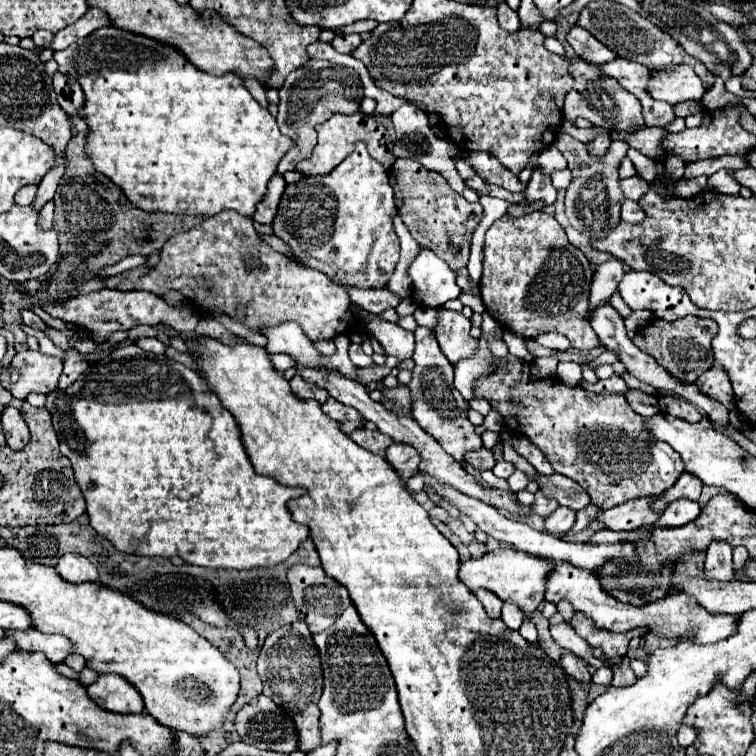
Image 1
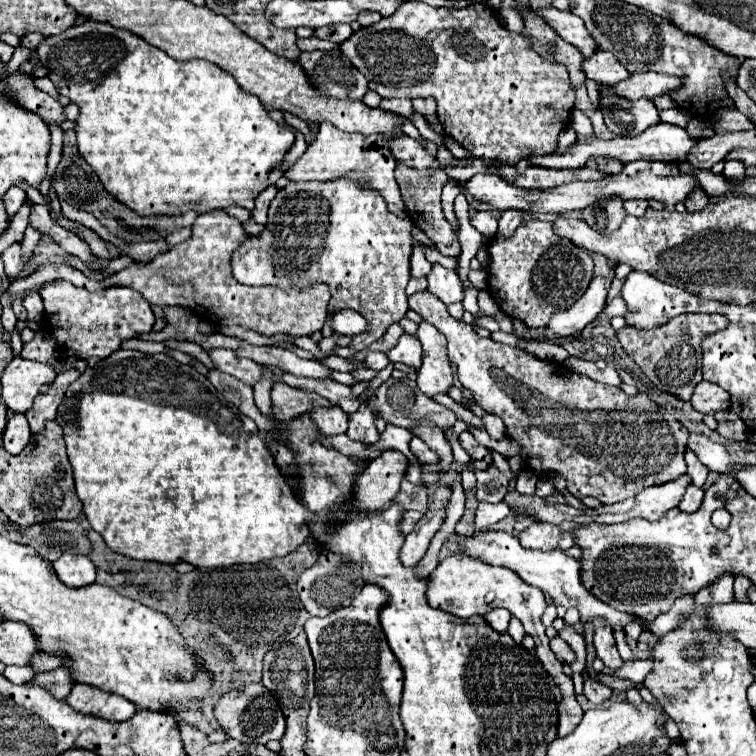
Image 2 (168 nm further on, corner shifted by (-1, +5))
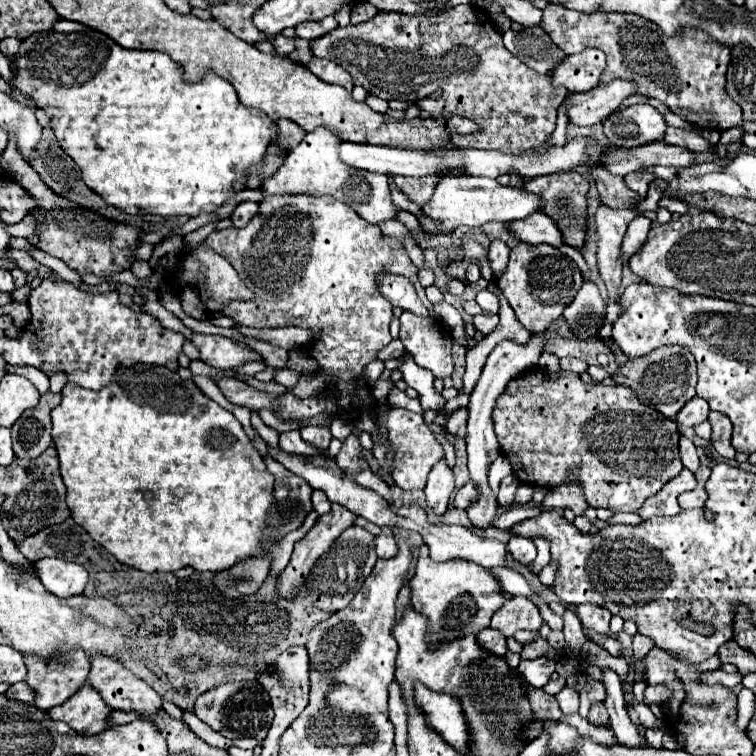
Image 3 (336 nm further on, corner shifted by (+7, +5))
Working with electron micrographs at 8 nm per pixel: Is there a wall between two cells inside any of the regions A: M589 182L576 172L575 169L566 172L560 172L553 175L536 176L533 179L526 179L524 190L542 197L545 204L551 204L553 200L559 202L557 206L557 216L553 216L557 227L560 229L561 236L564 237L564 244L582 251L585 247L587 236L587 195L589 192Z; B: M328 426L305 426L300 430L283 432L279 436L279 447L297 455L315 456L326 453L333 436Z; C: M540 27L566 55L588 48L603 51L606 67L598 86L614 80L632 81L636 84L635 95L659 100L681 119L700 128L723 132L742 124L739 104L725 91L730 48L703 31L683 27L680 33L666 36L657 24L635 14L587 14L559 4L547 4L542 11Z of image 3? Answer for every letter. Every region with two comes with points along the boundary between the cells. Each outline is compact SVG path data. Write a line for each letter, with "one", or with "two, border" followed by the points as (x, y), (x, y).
A: one
B: two, border (300, 430), (302, 439), (322, 452)
C: one

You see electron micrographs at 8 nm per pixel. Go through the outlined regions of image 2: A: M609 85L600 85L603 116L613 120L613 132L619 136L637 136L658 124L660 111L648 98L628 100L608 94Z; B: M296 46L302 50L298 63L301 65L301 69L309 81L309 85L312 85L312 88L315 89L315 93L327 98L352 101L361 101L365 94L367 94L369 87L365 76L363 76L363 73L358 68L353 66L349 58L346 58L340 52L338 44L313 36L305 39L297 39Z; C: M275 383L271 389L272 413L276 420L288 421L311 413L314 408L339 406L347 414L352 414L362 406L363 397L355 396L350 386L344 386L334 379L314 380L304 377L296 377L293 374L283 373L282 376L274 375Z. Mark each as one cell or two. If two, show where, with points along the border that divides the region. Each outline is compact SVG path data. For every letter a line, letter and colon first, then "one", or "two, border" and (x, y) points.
A: one
B: two, border (338, 49), (317, 49), (302, 52)
C: two, border (275, 382), (283, 380), (294, 386), (317, 392), (326, 397), (331, 404)

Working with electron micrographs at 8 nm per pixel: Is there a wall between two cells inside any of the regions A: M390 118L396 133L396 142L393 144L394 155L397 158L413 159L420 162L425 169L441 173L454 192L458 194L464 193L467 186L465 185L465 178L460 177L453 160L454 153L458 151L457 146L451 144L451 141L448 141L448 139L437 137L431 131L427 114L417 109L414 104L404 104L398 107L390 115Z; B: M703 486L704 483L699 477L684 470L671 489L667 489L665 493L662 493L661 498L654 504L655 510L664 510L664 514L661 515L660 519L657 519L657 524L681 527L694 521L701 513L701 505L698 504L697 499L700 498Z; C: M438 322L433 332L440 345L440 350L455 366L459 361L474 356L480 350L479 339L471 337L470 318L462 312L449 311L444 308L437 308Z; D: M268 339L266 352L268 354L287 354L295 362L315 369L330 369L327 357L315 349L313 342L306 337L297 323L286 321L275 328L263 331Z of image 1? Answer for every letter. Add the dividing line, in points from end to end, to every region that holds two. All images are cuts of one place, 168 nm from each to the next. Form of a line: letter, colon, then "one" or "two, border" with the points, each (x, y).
A: one
B: two, border (696, 501), (687, 497), (677, 498), (664, 510)
C: one
D: one

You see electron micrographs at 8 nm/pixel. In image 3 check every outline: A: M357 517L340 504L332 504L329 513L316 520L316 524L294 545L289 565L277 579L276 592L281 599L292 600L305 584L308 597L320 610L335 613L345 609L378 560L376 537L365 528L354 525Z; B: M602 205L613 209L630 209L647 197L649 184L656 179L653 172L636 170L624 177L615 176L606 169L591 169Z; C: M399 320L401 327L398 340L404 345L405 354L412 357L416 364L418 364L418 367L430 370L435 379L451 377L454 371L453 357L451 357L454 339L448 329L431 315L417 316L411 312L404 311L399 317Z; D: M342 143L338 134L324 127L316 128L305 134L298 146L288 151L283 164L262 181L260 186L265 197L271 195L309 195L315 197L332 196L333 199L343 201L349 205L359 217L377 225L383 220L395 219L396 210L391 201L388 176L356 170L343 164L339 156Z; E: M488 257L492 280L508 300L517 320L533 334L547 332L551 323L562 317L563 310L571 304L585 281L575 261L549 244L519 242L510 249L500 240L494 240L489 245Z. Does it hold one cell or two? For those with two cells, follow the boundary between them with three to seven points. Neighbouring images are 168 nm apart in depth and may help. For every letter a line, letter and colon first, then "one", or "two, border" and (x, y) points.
A: two, border (354, 525), (347, 527), (314, 562), (304, 583)
B: two, border (624, 177), (624, 185), (641, 199)
C: one
D: one
E: two, border (510, 249), (505, 268), (495, 281)

